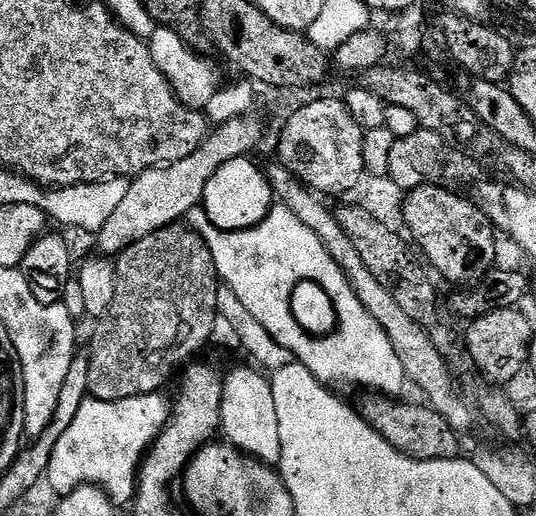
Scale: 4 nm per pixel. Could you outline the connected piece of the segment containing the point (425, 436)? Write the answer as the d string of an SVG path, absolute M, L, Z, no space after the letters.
M367 395L363 402L357 405L357 408L360 413L362 413L363 418L365 418L370 425L376 429L376 431L384 437L388 443L390 443L394 449L397 451L401 451L406 457L412 457L413 459L417 459L418 461L453 461L456 460L460 456L459 453L459 441L461 441L460 434L455 432L453 427L449 427L449 423L445 423L445 419L440 413L438 413L435 409L428 407L426 404L420 403L420 405L410 405L407 401L399 401L403 399L396 399L391 395Z

